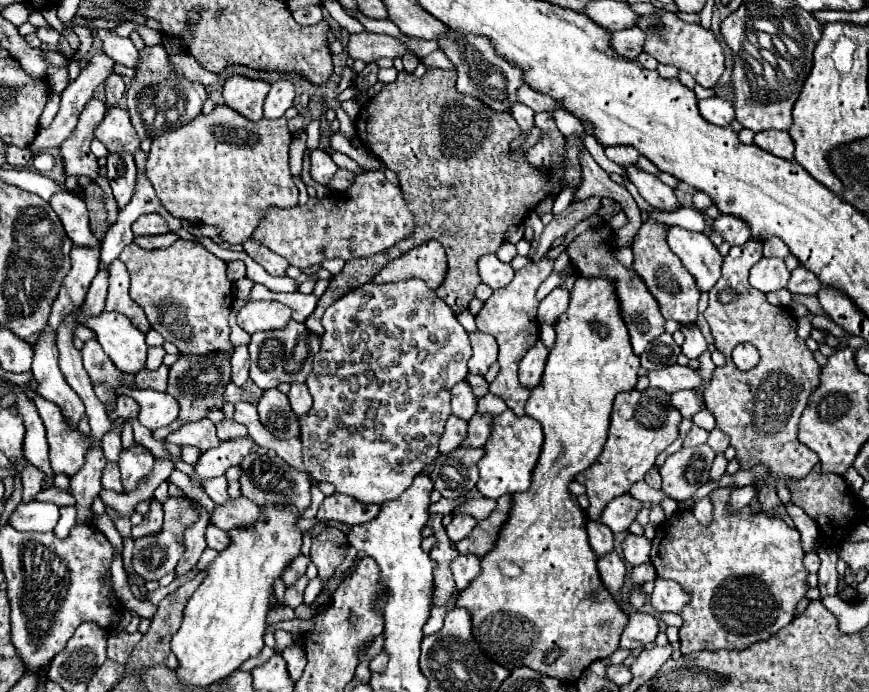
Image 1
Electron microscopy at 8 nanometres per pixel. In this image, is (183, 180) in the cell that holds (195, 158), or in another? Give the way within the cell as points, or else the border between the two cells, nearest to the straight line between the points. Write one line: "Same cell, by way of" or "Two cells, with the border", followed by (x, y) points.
Same cell, by way of (189, 169)

